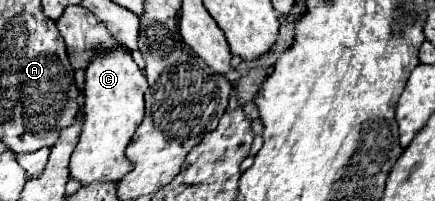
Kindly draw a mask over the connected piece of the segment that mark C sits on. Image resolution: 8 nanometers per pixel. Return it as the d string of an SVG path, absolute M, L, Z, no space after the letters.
M119 47L107 51L91 61L85 71L85 123L79 143L71 155L71 179L79 181L81 185L91 185L93 181L119 183L121 177L133 169L125 157L125 149L143 121L145 89L147 79L143 71L133 63L127 49Z

